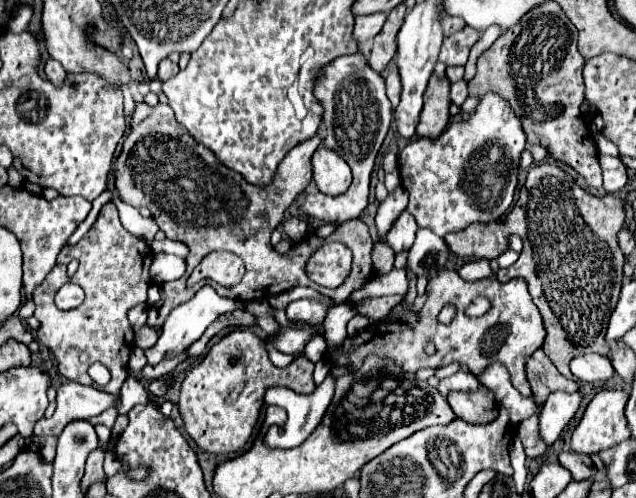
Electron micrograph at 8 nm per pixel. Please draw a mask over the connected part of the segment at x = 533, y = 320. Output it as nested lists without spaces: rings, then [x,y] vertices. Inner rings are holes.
[[[441,270],[435,278],[431,278],[427,290],[429,290],[429,298],[419,312],[419,322],[413,328],[409,328],[403,322],[371,324],[357,336],[349,336],[343,342],[339,364],[359,368],[363,366],[363,360],[369,354],[375,354],[393,360],[405,372],[415,372],[419,368],[441,368],[451,362],[459,362],[471,374],[479,376],[489,364],[499,362],[507,368],[511,376],[511,384],[523,396],[531,396],[531,384],[527,382],[525,376],[525,360],[537,348],[541,348],[545,330],[543,330],[541,314],[527,292],[527,284],[521,278],[513,278],[507,284],[501,284],[495,276],[479,282],[465,282],[459,278],[455,270]],[[477,296],[485,296],[491,302],[491,308],[483,316],[473,318],[467,316],[465,310]],[[445,304],[457,306],[457,314],[451,324],[441,324],[437,320],[437,314]],[[429,342],[437,346],[435,356],[425,354],[425,346]]]

